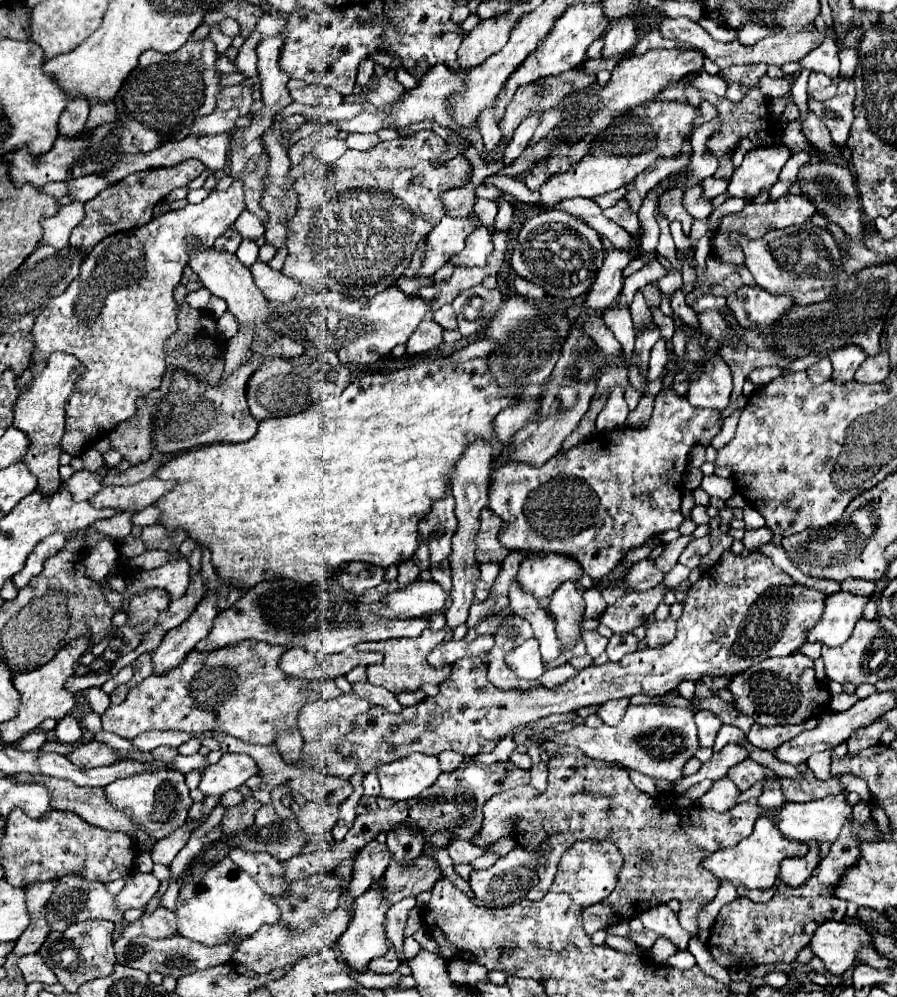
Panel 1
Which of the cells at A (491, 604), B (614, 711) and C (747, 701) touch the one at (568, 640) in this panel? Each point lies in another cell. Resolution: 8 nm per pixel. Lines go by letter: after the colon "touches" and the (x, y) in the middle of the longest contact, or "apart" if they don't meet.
A: apart
B: apart
C: apart

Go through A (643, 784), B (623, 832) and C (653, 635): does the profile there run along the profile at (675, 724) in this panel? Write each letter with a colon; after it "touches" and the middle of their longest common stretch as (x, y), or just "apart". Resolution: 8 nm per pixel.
A: touches (639, 772)
B: touches (587, 755)
C: apart

